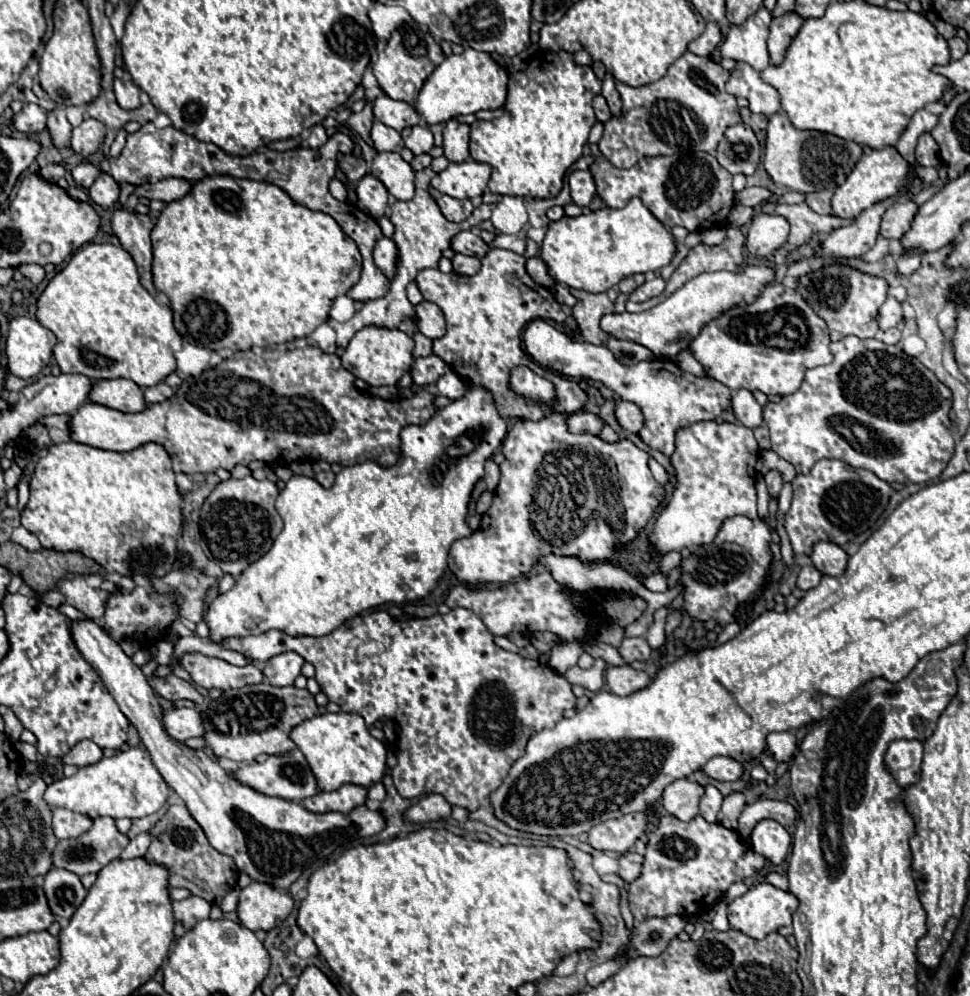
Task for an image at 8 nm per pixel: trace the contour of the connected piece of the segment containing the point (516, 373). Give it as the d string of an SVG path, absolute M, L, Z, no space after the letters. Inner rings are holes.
M517 367L511 371L511 387L513 387L513 391L517 391L525 397L531 397L535 401L541 401L541 403L555 401L553 385L547 379L535 375L529 367Z

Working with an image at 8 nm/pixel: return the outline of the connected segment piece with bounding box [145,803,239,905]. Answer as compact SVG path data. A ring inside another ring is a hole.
M181 803L171 805L169 811L165 813L165 817L149 831L155 839L153 839L151 847L147 849L145 859L171 869L171 877L169 877L171 887L185 887L193 895L207 899L211 905L219 905L221 899L233 887L237 887L239 871L237 871L233 857L227 857L227 855L211 849L203 829L199 829L199 823L191 817L191 813L187 811L185 805L181 805Z

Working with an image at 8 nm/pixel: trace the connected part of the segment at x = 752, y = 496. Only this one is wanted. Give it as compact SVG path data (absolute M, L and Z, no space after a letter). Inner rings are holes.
M701 421L677 431L675 453L671 467L675 471L675 485L669 503L655 519L649 535L655 553L681 551L685 547L699 547L711 543L721 523L733 515L757 519L757 491L755 491L755 463L759 445L753 431L737 423Z

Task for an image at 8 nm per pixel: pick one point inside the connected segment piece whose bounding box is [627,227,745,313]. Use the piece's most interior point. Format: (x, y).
(729, 255)

